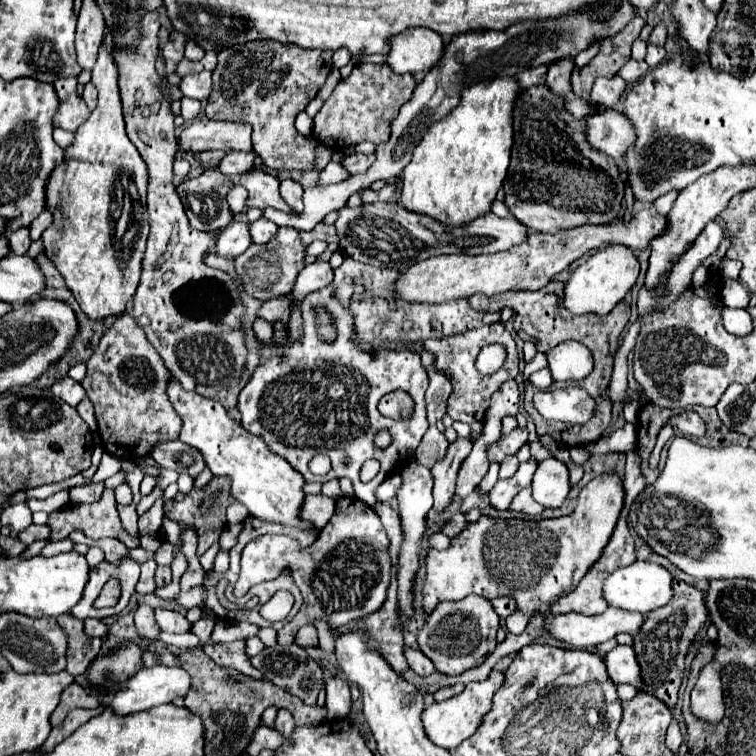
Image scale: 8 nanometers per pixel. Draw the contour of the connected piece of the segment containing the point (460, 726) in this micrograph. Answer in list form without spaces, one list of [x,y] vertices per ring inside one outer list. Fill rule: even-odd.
[[[492,670],[484,682],[468,682],[464,692],[460,692],[458,696],[452,696],[444,702],[434,702],[434,704],[426,706],[422,712],[422,724],[424,724],[426,736],[434,744],[438,744],[446,750],[450,750],[450,748],[458,746],[460,742],[464,742],[466,738],[470,738],[474,734],[474,730],[480,726],[482,716],[490,710],[492,696],[502,686],[502,682],[504,682],[504,674]]]

